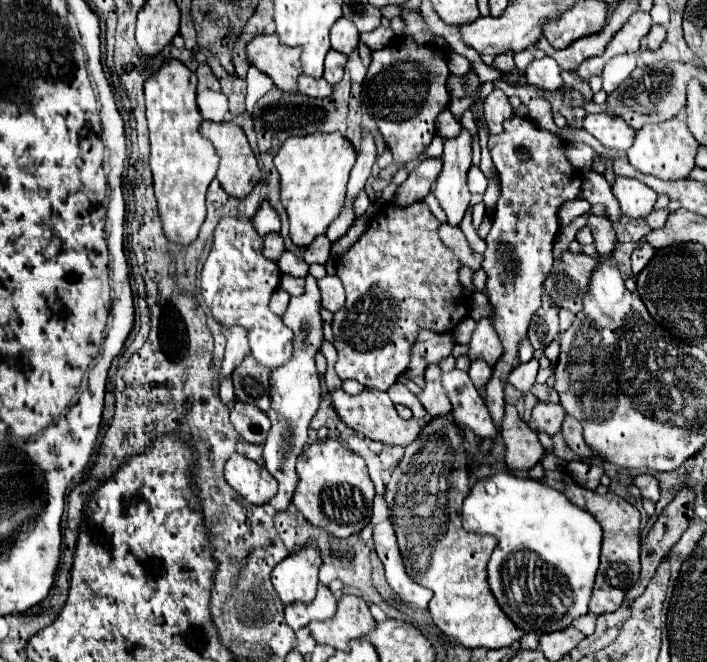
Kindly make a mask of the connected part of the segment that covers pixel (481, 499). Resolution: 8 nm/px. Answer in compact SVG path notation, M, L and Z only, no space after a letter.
M499 472L477 480L463 502L461 520L465 530L491 534L499 540L487 564L487 582L499 608L517 628L523 632L533 630L537 636L541 636L563 630L575 618L587 614L601 550L601 526L589 512L573 506L561 492L545 486L539 480Z

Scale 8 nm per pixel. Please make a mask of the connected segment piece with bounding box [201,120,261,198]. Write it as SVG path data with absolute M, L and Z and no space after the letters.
M203 122L201 124L201 134L205 138L211 140L211 144L215 146L221 162L219 162L219 170L217 170L217 180L221 182L223 190L233 196L233 198L245 198L253 186L259 182L261 178L261 172L259 172L259 166L257 166L257 158L245 138L245 132L241 126L233 124L233 122Z

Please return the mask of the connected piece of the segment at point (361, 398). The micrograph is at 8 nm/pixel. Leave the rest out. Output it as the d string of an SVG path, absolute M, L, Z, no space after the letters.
M339 388L339 390L331 390L329 394L331 394L333 408L335 408L337 416L355 432L361 432L363 436L367 436L371 440L381 440L387 444L399 444L399 446L411 444L411 420L399 418L387 392L365 388L359 396L349 396L345 390Z

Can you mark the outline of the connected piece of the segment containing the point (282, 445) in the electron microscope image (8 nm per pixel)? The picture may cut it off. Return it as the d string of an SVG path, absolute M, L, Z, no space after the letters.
M307 276L305 280L305 294L291 298L289 308L283 314L283 322L293 330L293 358L283 364L281 368L275 368L269 376L271 382L271 408L267 412L271 420L271 430L267 436L267 442L263 446L263 458L267 472L277 480L279 490L277 494L267 502L277 514L287 512L291 504L293 490L297 486L297 470L295 462L299 454L305 450L307 444L307 430L309 422L315 416L319 408L319 374L315 368L315 352L321 348L323 342L323 330L321 330L321 296L317 288L317 280L313 276Z

